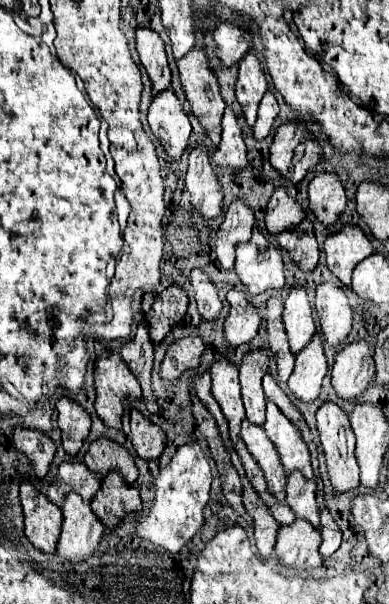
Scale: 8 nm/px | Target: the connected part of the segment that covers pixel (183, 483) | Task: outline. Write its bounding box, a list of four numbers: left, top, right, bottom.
[136,442,210,554]

